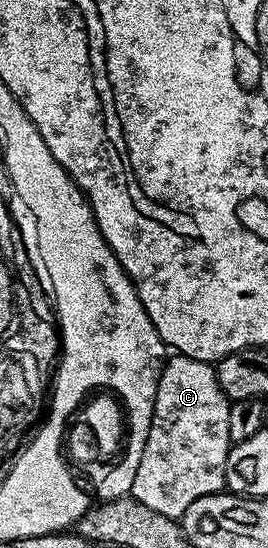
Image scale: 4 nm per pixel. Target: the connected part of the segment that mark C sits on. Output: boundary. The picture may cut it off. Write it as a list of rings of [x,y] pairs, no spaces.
[[[172,355],[163,365],[149,438],[141,462],[137,462],[130,495],[141,502],[141,506],[157,510],[157,514],[182,518],[197,498],[224,491],[227,455],[233,447],[229,438],[231,405],[232,401],[221,390],[214,363]]]

